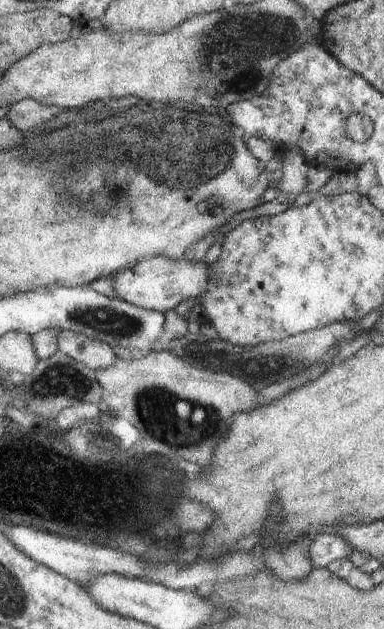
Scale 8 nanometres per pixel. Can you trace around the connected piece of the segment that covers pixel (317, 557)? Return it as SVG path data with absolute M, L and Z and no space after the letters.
M324 534L317 536L310 545L309 559L314 568L326 568L333 561L349 557L352 551L341 535Z

